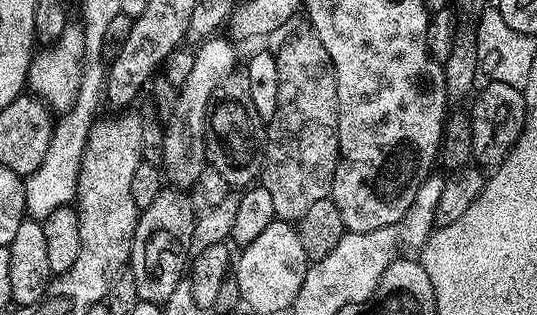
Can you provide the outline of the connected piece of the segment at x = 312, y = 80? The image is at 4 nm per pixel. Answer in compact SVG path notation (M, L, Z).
M314 32L307 34L295 34L280 50L275 54L277 60L277 108L273 112L273 116L266 123L267 140L263 147L263 172L261 175L261 184L269 192L269 197L273 199L273 212L276 219L292 224L298 223L301 216L305 216L305 212L309 212L312 204L317 204L317 200L328 197L331 193L331 185L333 184L333 176L335 169L339 163L339 109L337 108L337 84L335 83L335 70L331 66L329 60L329 52L325 52L325 44L321 44L321 40Z

